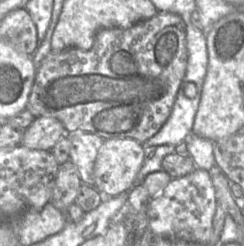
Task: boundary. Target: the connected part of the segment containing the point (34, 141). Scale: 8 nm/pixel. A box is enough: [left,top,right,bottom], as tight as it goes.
[21,117,66,151]

